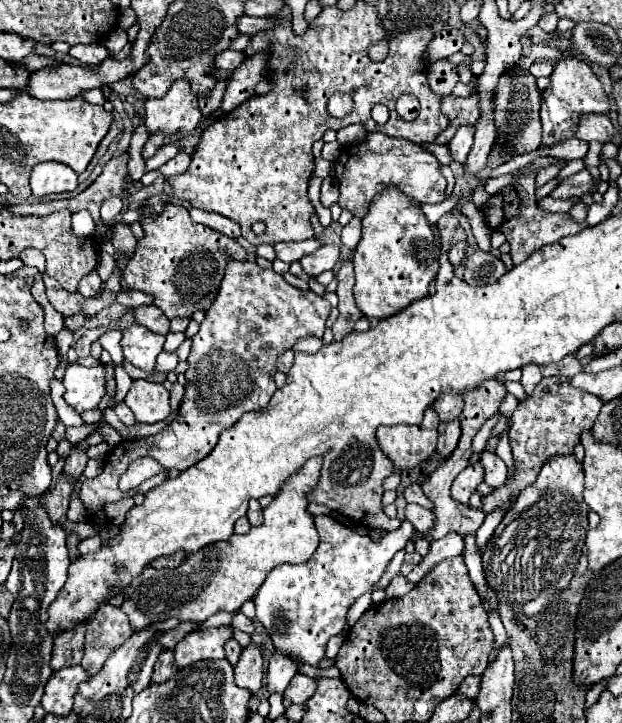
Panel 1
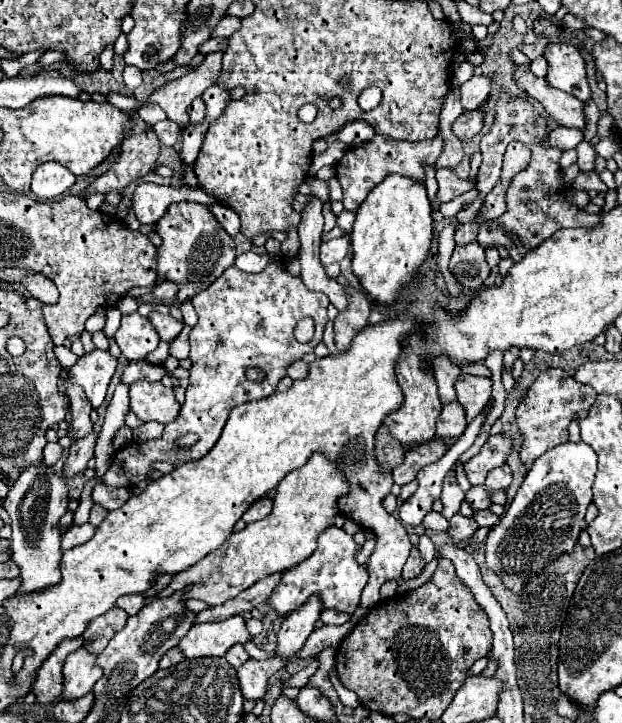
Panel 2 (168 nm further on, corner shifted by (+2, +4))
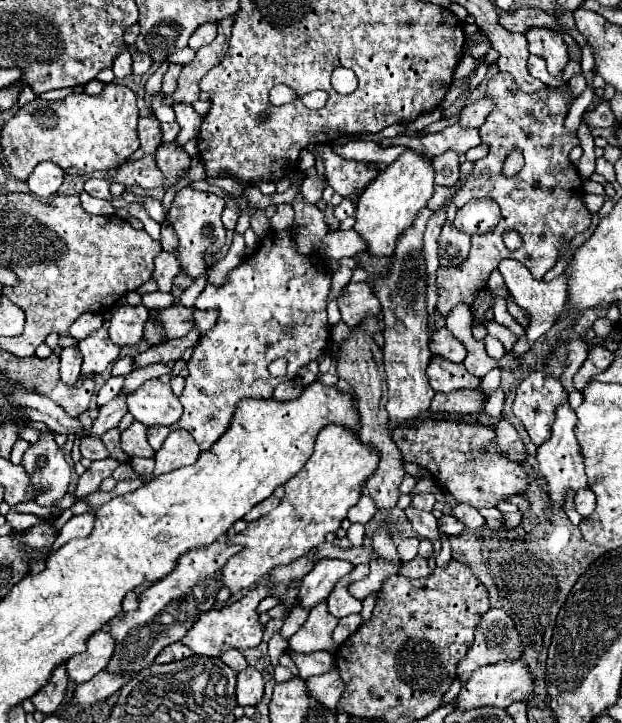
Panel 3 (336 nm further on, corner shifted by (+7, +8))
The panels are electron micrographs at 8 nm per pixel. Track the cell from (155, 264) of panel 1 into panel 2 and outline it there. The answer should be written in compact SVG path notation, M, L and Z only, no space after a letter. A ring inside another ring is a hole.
M172 204L170 210L158 220L156 234L162 238L162 246L158 248L158 276L180 286L180 292L176 294L178 302L188 302L196 292L208 288L226 268L234 264L234 240L220 226L214 214L210 214L206 204Z

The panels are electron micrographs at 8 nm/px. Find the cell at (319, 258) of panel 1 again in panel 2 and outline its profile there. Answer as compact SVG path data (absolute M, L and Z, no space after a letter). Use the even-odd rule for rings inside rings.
M342 236L342 238L336 238L336 240L328 240L328 242L322 242L320 246L320 262L324 266L332 264L332 262L340 262L350 250L350 236Z

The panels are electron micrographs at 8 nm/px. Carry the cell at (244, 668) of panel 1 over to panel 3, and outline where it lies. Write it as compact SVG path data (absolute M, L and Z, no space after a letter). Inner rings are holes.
M253 666L241 670L237 674L237 704L257 706L263 698L263 684L263 676Z

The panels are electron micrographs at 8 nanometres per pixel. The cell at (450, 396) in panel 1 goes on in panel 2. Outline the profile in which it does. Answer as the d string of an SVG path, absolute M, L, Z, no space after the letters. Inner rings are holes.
M436 356L432 360L432 370L438 382L438 394L442 404L448 404L452 400L456 400L456 392L454 392L454 382L460 376L460 368L456 364L452 364L448 360L448 356Z

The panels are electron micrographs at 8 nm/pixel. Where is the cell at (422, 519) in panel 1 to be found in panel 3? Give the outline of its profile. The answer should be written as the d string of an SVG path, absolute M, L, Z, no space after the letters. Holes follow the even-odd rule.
M445 514L445 516L439 518L439 526L441 526L441 530L443 530L447 536L461 534L463 528L465 528L465 526L461 526L461 522L459 522L455 516L449 516L449 514Z

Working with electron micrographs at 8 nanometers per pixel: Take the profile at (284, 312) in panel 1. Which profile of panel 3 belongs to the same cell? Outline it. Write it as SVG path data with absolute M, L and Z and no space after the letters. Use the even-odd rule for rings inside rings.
M281 232L281 236L267 236L259 244L253 256L249 260L243 260L237 268L233 268L225 276L225 284L217 286L207 282L205 290L199 294L195 308L199 310L217 310L217 324L199 338L197 346L193 348L193 356L187 362L189 376L185 378L185 388L181 398L183 404L183 416L175 426L149 426L147 440L153 450L159 450L163 440L173 428L187 430L201 450L209 450L211 444L227 430L233 410L241 398L271 398L273 388L279 382L291 380L297 376L299 368L307 366L311 360L317 360L325 346L329 336L327 326L327 294L331 288L331 272L325 270L323 258L317 254L313 256L299 256L295 252L295 244L289 236L289 232ZM285 358L289 362L287 374L283 378L273 378L267 370L267 366L277 360Z

